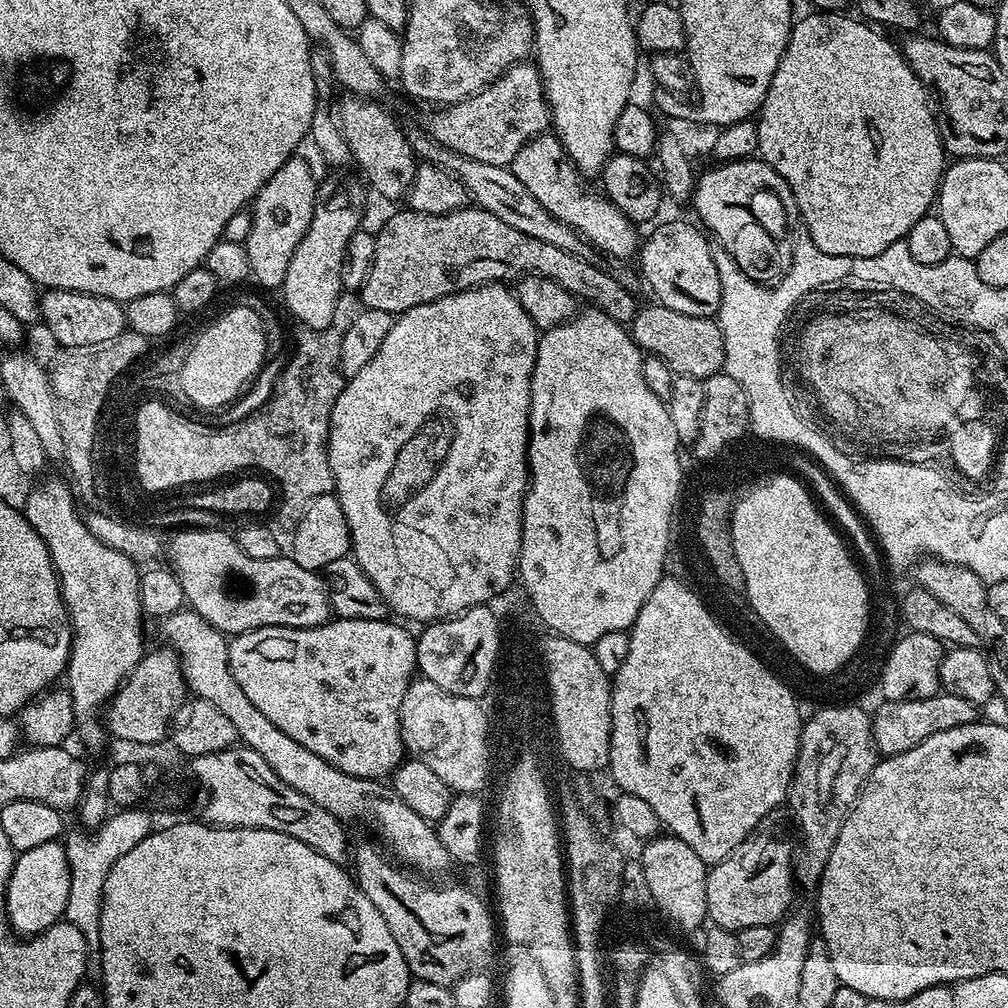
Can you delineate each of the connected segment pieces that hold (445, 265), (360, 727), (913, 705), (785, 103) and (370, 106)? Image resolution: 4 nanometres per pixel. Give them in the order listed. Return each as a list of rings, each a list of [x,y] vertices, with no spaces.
[[[465,206],[457,212],[448,212],[445,216],[422,214],[411,210],[403,211],[394,213],[381,226],[380,232],[375,233],[374,262],[370,266],[370,274],[366,274],[366,282],[358,289],[358,296],[364,308],[399,314],[419,304],[429,304],[443,296],[467,288],[476,288],[480,284],[512,282],[525,274],[535,274],[558,282],[558,286],[565,288],[572,296],[581,301],[588,300],[584,302],[614,318],[614,322],[619,324],[631,325],[637,314],[638,303],[636,304],[635,300],[637,297],[630,290],[626,290],[611,271],[604,272],[605,269],[601,266],[591,265],[590,262],[582,261],[581,258],[576,258],[566,250],[560,250],[557,246],[547,245],[537,238],[522,234],[521,231],[508,226],[485,209]]]
[[[332,618],[323,624],[309,628],[270,626],[253,632],[242,632],[239,636],[231,637],[228,646],[230,670],[234,674],[234,682],[238,682],[242,694],[246,694],[246,698],[250,698],[250,702],[254,702],[254,706],[258,706],[258,710],[262,710],[262,714],[266,714],[266,718],[270,718],[270,722],[274,722],[274,726],[278,726],[278,730],[282,730],[282,734],[294,738],[294,742],[298,742],[298,746],[306,746],[306,750],[318,754],[318,758],[330,762],[330,766],[363,780],[379,781],[380,776],[391,777],[406,756],[406,749],[400,742],[400,703],[404,698],[404,691],[412,683],[418,669],[416,667],[416,636],[408,633],[403,628],[403,626],[405,627],[403,623],[400,623],[401,625],[391,624],[390,621],[391,619],[388,618],[382,620]]]
[[[945,691],[925,700],[897,700],[881,705],[872,716],[872,742],[881,757],[897,756],[942,730],[975,724],[978,720],[977,705],[966,702],[966,698],[954,698]]]
[[[823,10],[809,11],[809,16],[804,16],[795,21],[792,25],[792,33],[788,39],[786,50],[782,54],[782,58],[778,62],[778,70],[774,70],[774,78],[770,82],[770,90],[766,90],[766,98],[762,102],[758,113],[758,119],[755,121],[757,126],[757,148],[759,159],[766,161],[772,169],[774,169],[783,180],[790,186],[790,190],[796,199],[796,210],[799,219],[806,227],[806,234],[814,242],[814,246],[818,246],[818,250],[822,250],[822,254],[834,254],[835,256],[853,256],[854,258],[870,258],[874,254],[882,254],[882,250],[886,250],[886,246],[890,246],[894,242],[905,239],[907,237],[910,226],[914,226],[914,222],[918,222],[918,218],[929,215],[933,211],[934,205],[938,200],[938,193],[940,191],[940,179],[944,176],[944,169],[946,167],[946,153],[944,150],[944,143],[940,137],[940,127],[936,125],[936,112],[934,111],[933,101],[930,99],[929,89],[918,78],[918,74],[914,74],[914,70],[908,64],[908,59],[903,54],[899,47],[896,48],[883,36],[883,31],[877,30],[871,23],[865,22],[863,19],[852,16],[840,16],[839,11],[826,12]]]
[[[351,94],[343,98],[345,100],[340,104],[338,123],[349,148],[351,163],[360,167],[359,175],[371,191],[373,188],[378,195],[385,196],[388,200],[396,200],[399,196],[400,199],[407,197],[408,188],[414,182],[418,159],[407,141],[405,129],[400,128],[399,122],[382,105],[376,104],[380,102],[375,99]]]

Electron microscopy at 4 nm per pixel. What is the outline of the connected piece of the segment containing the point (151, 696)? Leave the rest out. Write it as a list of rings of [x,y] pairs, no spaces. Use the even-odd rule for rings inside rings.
[[[163,647],[156,648],[153,652],[152,649],[145,651],[138,666],[121,684],[107,705],[106,728],[113,737],[135,742],[158,743],[169,735],[172,716],[185,703],[186,685],[184,676],[180,673],[180,657],[171,647]]]

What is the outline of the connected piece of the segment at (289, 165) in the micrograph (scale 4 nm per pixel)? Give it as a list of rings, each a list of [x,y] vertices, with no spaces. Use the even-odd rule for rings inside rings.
[[[297,154],[287,160],[250,204],[252,225],[243,245],[246,258],[250,258],[251,279],[264,288],[283,289],[290,258],[294,258],[294,250],[298,250],[298,242],[302,242],[314,214],[318,180],[312,177],[312,168],[302,156]]]

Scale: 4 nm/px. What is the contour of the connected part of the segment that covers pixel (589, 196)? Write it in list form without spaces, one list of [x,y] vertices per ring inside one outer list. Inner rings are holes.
[[[541,134],[526,143],[514,154],[510,165],[515,178],[526,186],[538,200],[554,216],[564,224],[568,224],[579,232],[585,240],[603,253],[605,257],[613,256],[614,261],[624,262],[627,256],[635,257],[638,252],[637,225],[622,215],[608,197],[603,194],[595,196],[592,192],[584,192],[581,173],[576,171],[575,164],[569,160],[559,138],[554,134]]]

